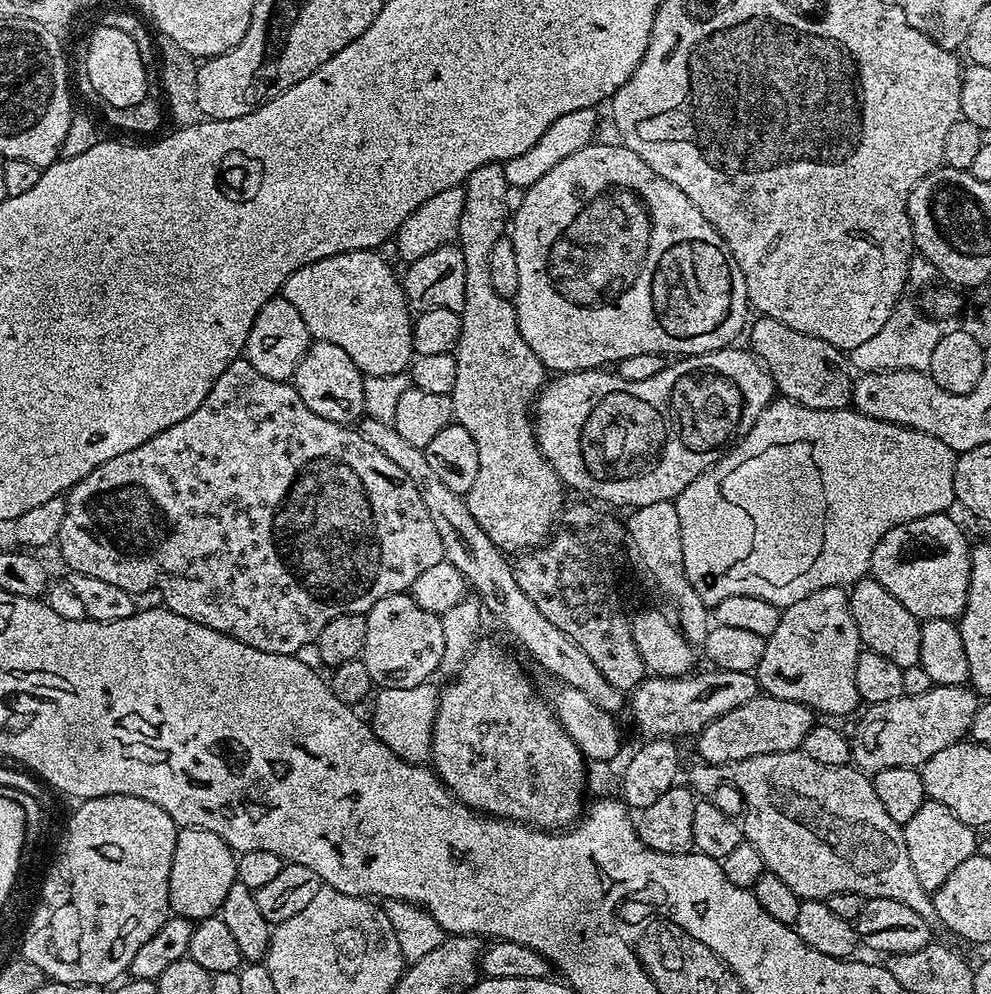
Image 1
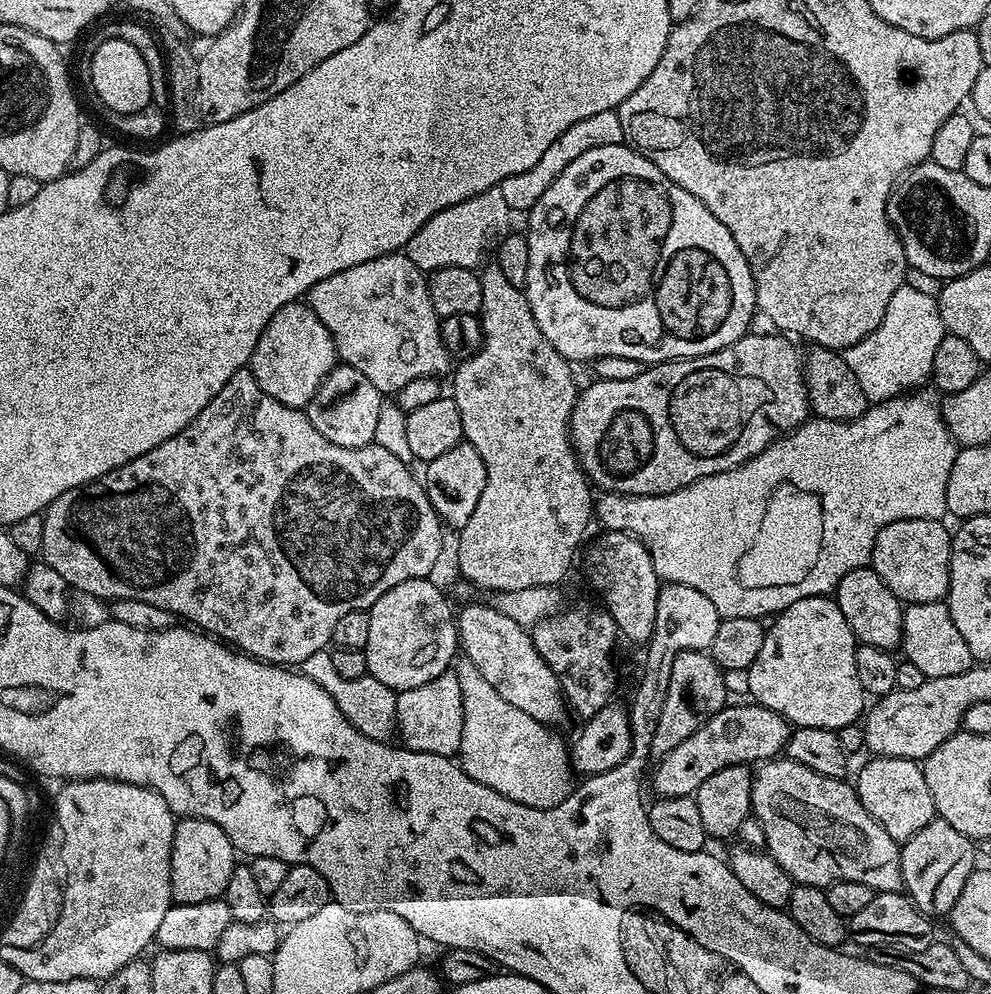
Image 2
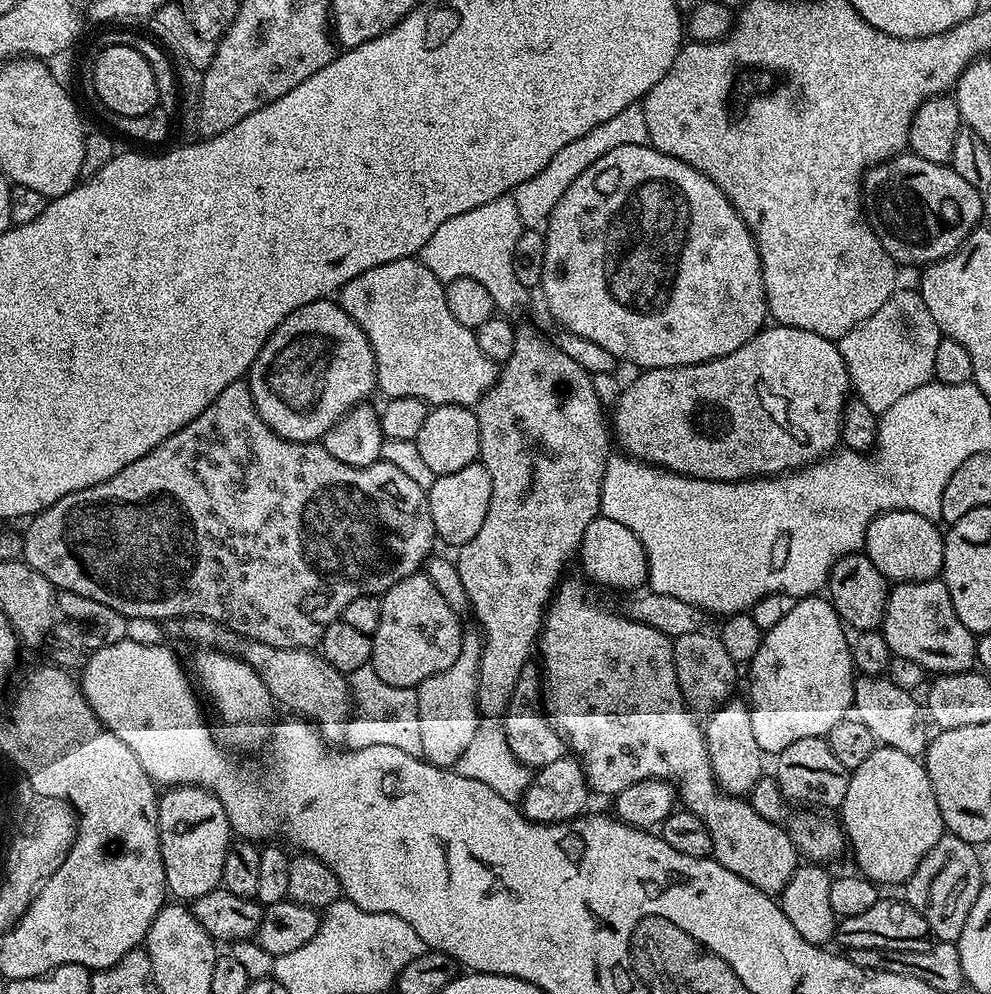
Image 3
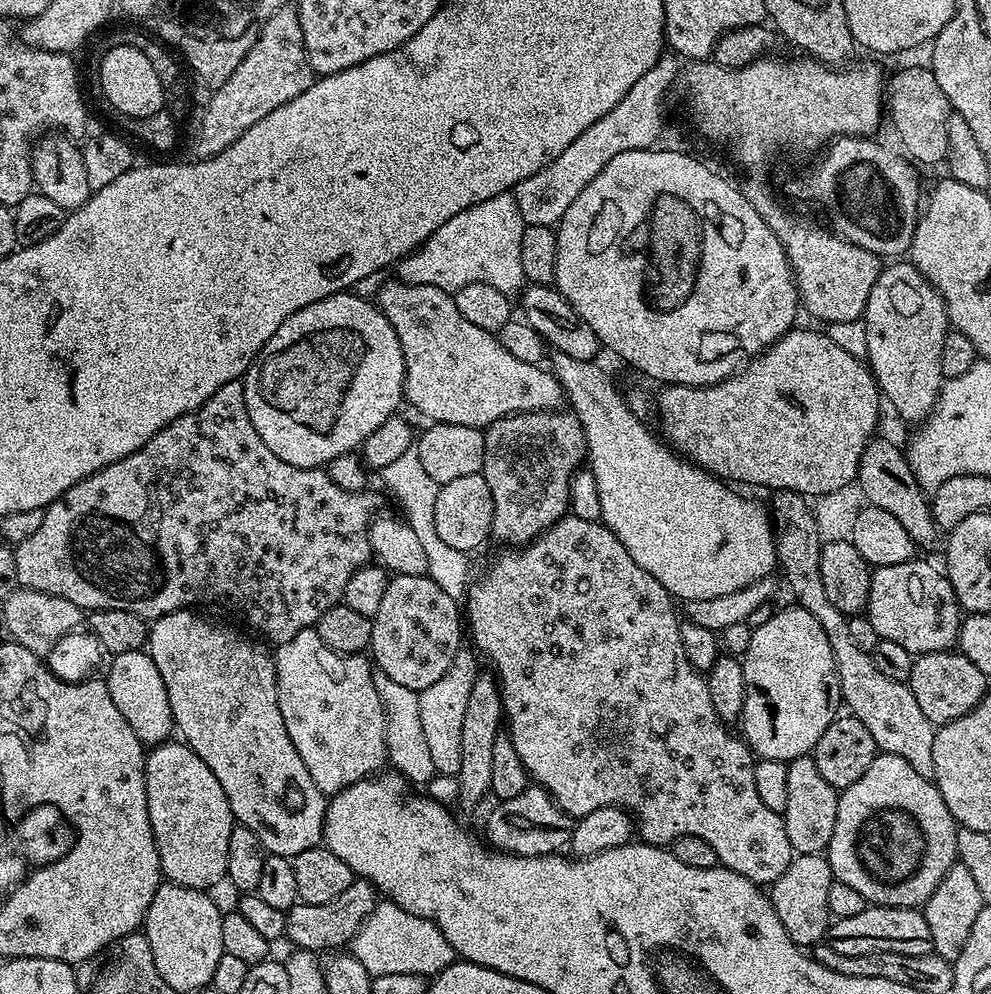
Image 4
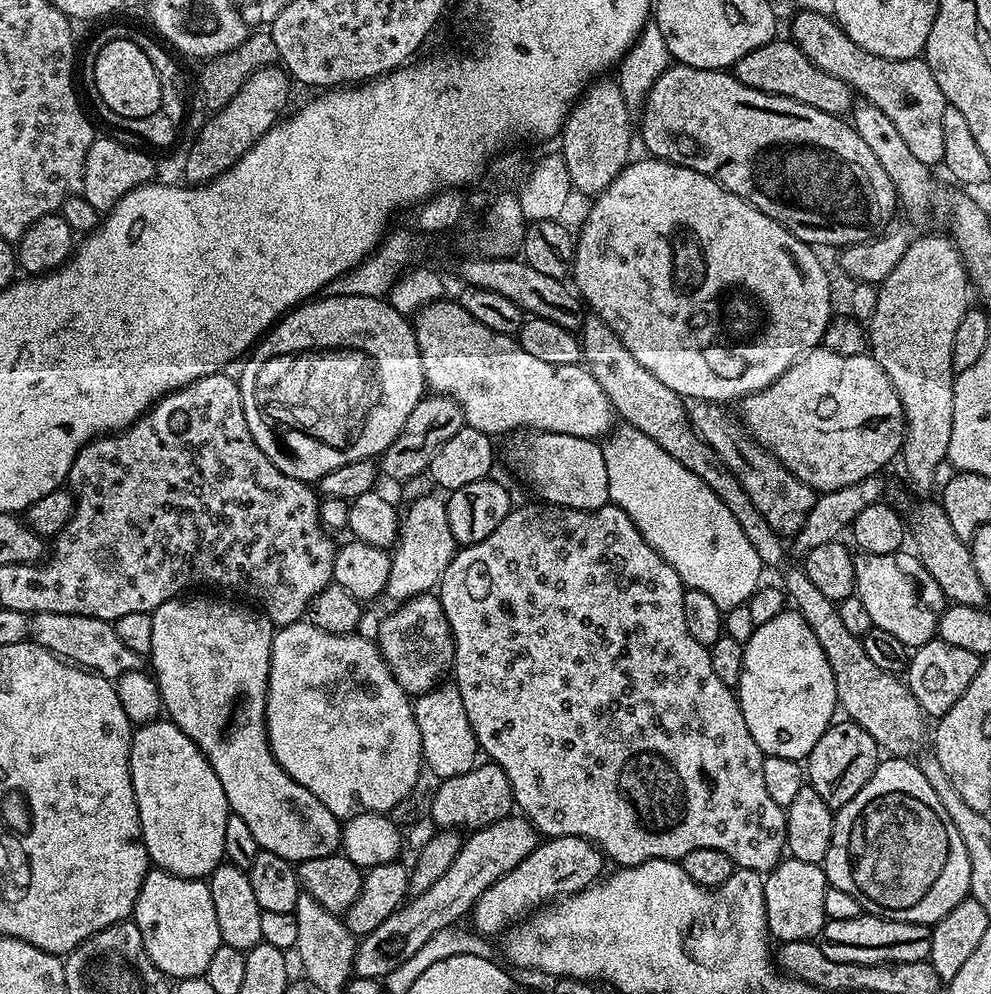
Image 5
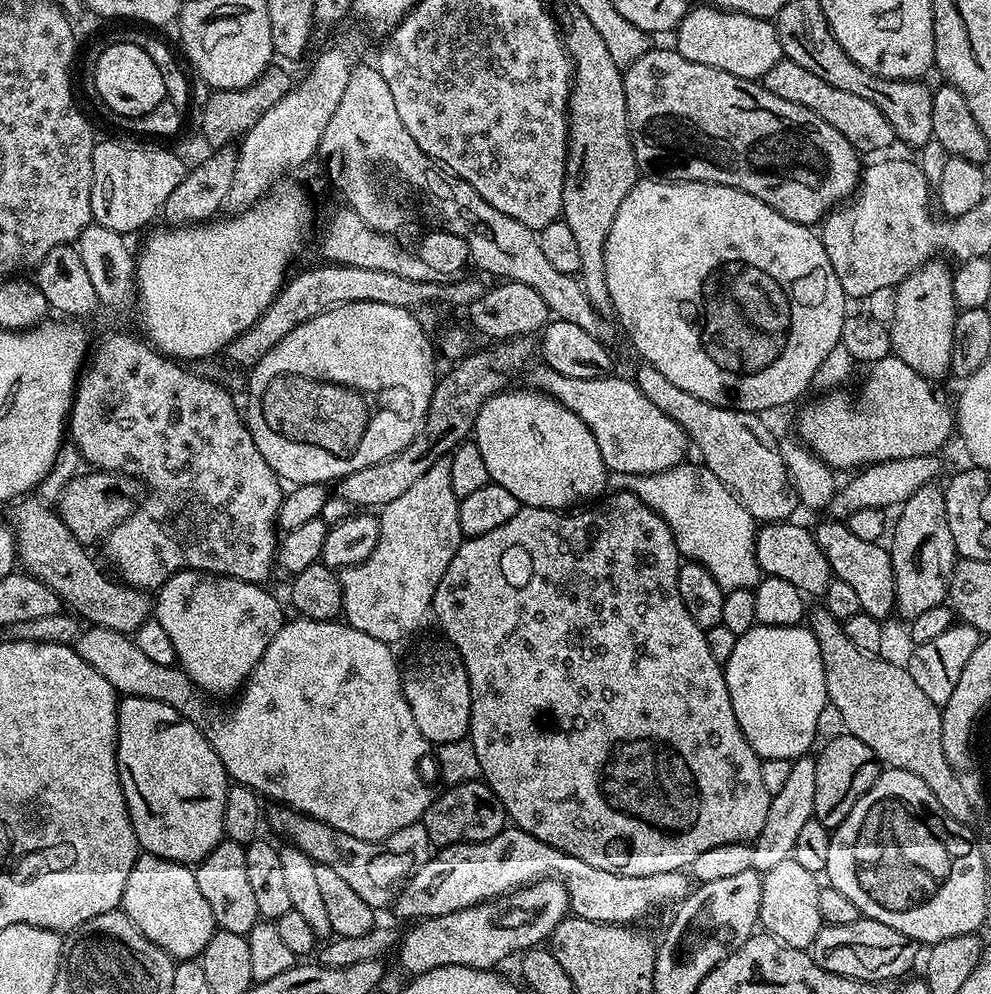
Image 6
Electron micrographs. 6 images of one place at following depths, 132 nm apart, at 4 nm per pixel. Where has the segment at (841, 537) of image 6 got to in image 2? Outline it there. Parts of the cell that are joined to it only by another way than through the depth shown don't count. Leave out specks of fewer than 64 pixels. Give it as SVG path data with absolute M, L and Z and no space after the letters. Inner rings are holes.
M944 602L909 604L905 607L902 656L914 662L914 666L918 666L918 670L922 670L924 677L930 680L950 678L950 674L962 674L974 666L970 646L966 646L962 634L958 634L958 626L954 626L954 618L950 618L950 610Z

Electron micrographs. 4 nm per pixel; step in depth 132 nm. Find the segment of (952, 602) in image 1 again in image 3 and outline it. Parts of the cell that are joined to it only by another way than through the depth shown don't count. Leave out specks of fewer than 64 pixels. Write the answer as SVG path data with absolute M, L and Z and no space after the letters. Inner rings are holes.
M882 512L868 523L862 551L890 582L905 584L937 579L944 571L945 533L936 526L936 520L922 518L922 514Z

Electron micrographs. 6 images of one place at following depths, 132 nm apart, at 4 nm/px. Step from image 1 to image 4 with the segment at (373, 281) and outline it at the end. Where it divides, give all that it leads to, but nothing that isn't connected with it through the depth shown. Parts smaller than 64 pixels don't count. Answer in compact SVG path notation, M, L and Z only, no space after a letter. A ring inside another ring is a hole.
M388 278L383 281L380 287L378 307L380 311L386 314L390 326L394 326L394 330L398 334L400 345L402 346L402 358L404 359L404 400L407 403L412 403L425 416L425 421L438 424L453 424L454 426L474 426L475 428L484 430L487 429L489 424L498 422L504 419L505 416L510 416L518 412L546 412L556 410L565 403L564 388L557 382L555 376L552 375L547 367L539 364L531 364L530 362L521 362L519 358L514 358L514 354L509 354L506 346L502 346L499 335L482 330L479 326L473 326L467 318L462 318L462 313L458 311L455 299L440 288L435 288L429 284L426 286L403 284L398 279Z

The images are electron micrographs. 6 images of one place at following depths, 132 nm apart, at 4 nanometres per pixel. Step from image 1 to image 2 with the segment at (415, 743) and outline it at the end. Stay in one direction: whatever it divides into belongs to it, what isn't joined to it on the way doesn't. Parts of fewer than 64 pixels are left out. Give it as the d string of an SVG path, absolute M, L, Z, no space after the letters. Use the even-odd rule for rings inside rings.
M451 671L414 689L396 692L395 731L400 734L399 743L412 752L455 757L460 751L463 725L462 686L458 686L458 678Z

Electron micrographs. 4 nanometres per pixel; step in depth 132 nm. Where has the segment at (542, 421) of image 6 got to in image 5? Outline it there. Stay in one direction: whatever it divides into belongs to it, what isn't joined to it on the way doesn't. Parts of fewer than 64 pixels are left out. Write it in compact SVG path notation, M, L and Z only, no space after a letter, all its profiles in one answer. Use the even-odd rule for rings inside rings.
M520 430L508 444L508 464L520 480L528 483L533 497L560 508L593 512L609 503L610 482L606 478L604 449L596 440L570 434ZM513 439L513 440L512 440Z

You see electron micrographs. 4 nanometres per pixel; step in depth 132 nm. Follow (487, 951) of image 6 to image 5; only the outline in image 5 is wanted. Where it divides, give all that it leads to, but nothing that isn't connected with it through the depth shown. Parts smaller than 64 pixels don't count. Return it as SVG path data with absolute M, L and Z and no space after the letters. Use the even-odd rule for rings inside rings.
M553 836L545 839L543 842L537 843L536 849L526 858L522 858L522 862L518 862L518 866L514 866L514 870L510 870L505 876L498 878L498 882L491 884L476 899L470 913L470 921L472 920L474 926L472 928L481 937L493 938L492 936L496 935L496 937L499 937L517 922L545 907L549 902L555 902L561 896L572 896L574 893L580 892L583 888L588 888L591 884L597 883L605 871L605 869L603 870L604 864L606 865L604 853L592 841L586 838L578 838L577 836Z

